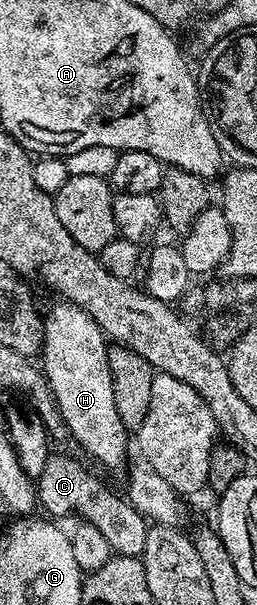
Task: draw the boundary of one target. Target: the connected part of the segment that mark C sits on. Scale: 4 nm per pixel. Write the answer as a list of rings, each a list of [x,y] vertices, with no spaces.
[[[49,455],[46,466],[42,466],[42,474],[38,477],[38,504],[52,518],[75,514],[79,519],[94,522],[94,526],[102,530],[102,538],[110,542],[115,555],[144,555],[149,521],[123,495],[115,496],[94,473],[87,472],[72,456]]]

